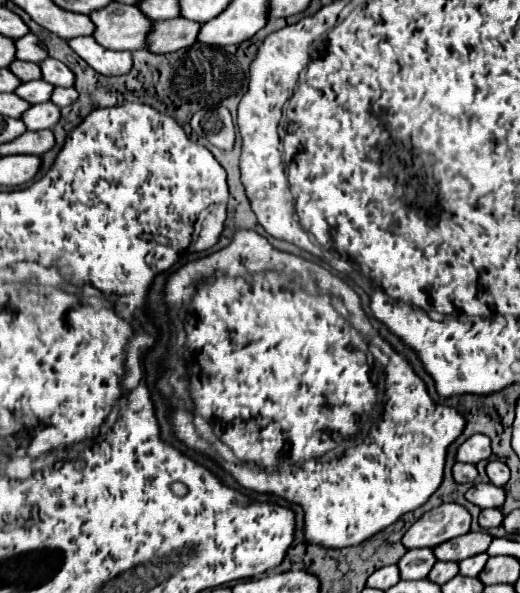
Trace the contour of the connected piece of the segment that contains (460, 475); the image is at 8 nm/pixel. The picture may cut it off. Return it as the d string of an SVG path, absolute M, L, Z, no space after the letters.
M456 462L454 468L452 468L452 476L458 484L466 484L466 482L474 482L478 472L476 472L476 466L472 464L462 464L462 462Z

